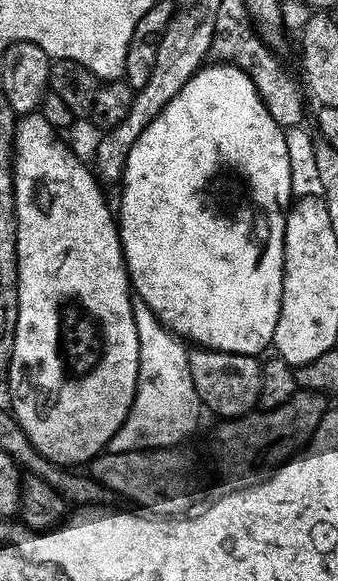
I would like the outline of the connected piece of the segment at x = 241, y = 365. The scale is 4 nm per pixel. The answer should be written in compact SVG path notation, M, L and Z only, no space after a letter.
M192 347L188 351L189 374L204 409L216 412L219 418L246 416L256 411L261 394L263 364L256 357L232 352L218 352L212 348Z

